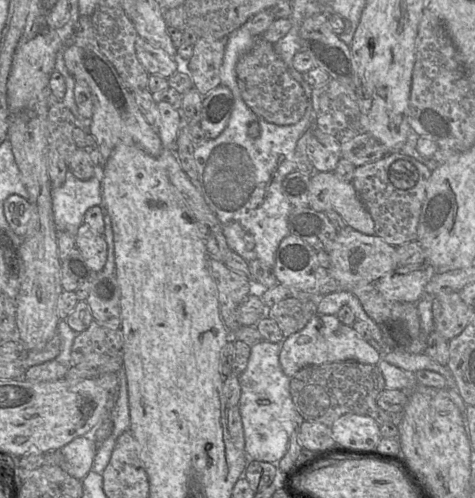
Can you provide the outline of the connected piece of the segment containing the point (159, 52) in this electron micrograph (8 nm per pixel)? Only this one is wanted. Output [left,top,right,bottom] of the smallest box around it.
[135,37,178,78]

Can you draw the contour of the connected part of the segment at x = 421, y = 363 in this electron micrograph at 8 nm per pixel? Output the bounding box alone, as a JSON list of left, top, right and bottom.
[383,351,456,389]

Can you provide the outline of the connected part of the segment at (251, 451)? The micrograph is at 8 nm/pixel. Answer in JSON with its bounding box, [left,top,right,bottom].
[238,341,298,464]

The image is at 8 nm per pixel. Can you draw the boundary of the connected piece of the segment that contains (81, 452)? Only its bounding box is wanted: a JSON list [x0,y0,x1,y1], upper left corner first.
[60,417,112,480]

